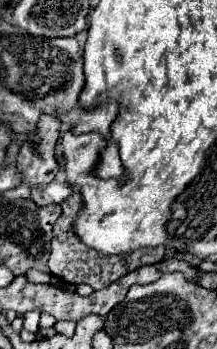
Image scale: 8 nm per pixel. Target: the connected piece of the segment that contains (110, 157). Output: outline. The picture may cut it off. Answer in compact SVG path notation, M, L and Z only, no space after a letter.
M110 142L108 148L102 152L102 160L96 168L96 174L102 178L118 178L118 180L124 176L124 168L122 168L118 148L114 142Z

